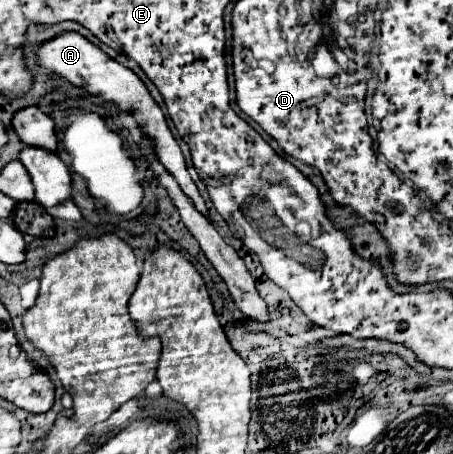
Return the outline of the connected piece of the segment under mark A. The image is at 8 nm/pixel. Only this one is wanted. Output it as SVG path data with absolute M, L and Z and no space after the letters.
M63 32L63 34L59 34L59 36L51 38L51 40L45 40L45 42L41 42L37 46L35 54L37 54L37 62L43 68L47 68L49 72L55 72L55 74L67 78L69 82L73 82L75 86L83 86L89 94L99 94L103 100L111 100L111 102L119 104L123 110L131 112L135 116L137 124L153 140L155 152L159 156L159 160L163 162L163 166L175 176L175 180L179 182L181 190L193 200L193 204L197 206L197 210L203 212L203 214L207 214L205 202L203 202L203 198L201 198L195 182L191 180L191 176L187 172L181 148L175 142L171 130L167 128L167 122L165 122L165 116L163 116L161 108L155 104L155 100L151 98L149 90L145 88L145 84L139 80L139 76L133 70L121 66L117 60L113 60L111 56L107 56L99 46L95 46L93 42L89 42L79 32Z

